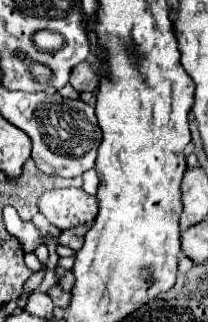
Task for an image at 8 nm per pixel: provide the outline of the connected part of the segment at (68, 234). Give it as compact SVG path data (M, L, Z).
M76 226L76 228L70 228L70 230L62 230L60 236L58 236L58 242L62 246L68 246L72 250L78 250L82 246L84 234L86 234L86 226Z

